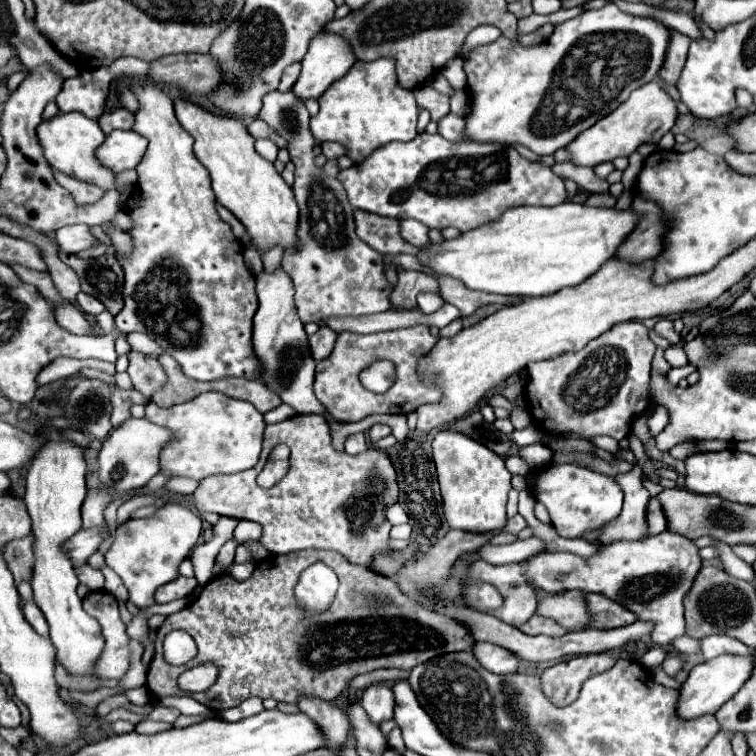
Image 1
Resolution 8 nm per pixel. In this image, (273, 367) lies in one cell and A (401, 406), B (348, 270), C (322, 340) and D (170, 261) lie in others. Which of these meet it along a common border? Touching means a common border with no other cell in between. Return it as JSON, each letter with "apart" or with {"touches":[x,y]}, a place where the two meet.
{"A":{"touches":[315,392]},"B":{"touches":[293,294]},"C":{"touches":[309,350]},"D":{"touches":[252,328]}}

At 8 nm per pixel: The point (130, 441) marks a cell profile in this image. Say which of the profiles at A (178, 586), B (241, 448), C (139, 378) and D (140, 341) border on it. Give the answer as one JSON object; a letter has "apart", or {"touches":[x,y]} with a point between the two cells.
{"A":"apart","B":{"touches":[168,443]},"C":"apart","D":"apart"}

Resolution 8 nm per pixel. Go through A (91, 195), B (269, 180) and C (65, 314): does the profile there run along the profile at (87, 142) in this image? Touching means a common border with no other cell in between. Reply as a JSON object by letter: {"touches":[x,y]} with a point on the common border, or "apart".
{"A":{"touches":[79,178]},"B":"apart","C":"apart"}

